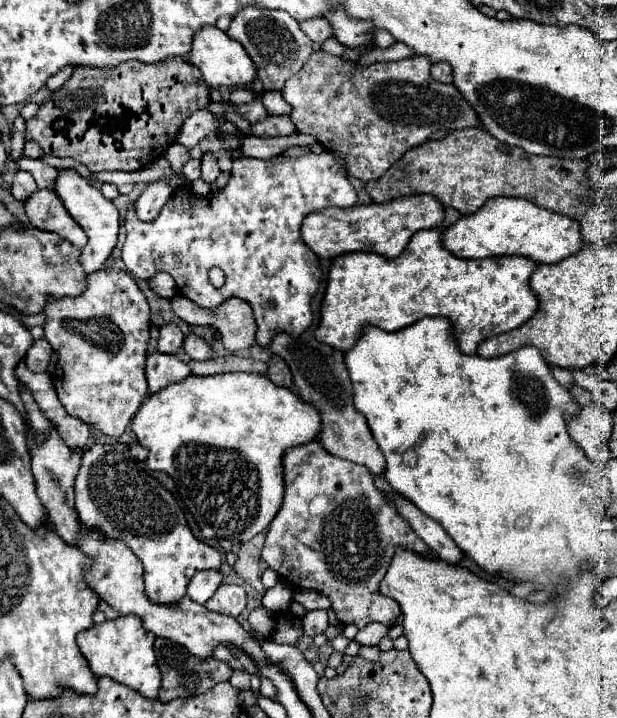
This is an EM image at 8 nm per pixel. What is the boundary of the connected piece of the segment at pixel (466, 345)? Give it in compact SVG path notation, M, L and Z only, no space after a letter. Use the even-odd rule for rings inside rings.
M441 230L417 232L395 260L387 260L369 252L341 254L331 262L329 268L327 290L321 304L321 322L315 330L315 340L335 350L347 352L359 340L365 326L377 326L381 330L401 330L425 316L443 316L453 326L457 348L463 354L475 354L479 342L519 328L537 312L539 300L529 288L529 278L535 268L535 262L525 260L521 256L499 256L487 260L453 258L441 246Z

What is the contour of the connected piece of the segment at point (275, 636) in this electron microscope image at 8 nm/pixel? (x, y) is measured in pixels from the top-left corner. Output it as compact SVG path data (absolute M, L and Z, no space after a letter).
M283 610L283 612L273 612L273 620L275 620L275 628L271 632L271 640L277 644L295 646L299 642L299 638L303 636L301 618L291 614L289 610Z

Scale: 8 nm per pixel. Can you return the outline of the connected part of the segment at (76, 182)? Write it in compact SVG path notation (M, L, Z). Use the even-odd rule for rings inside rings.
M59 170L57 186L55 192L61 196L61 202L67 206L71 218L85 230L89 236L89 244L81 252L81 262L87 274L99 270L105 260L111 256L115 244L117 244L117 234L119 234L119 212L113 206L111 200L107 200L101 190L93 188L83 176L79 176L75 170Z

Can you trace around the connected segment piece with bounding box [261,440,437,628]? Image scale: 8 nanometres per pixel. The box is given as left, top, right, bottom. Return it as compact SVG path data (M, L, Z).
M313 440L311 444L299 448L291 448L291 452L285 452L283 466L285 466L285 500L279 514L269 526L261 558L267 562L271 570L275 570L281 576L281 580L289 582L291 586L303 590L315 590L327 596L333 604L337 618L345 626L355 624L357 628L363 628L371 622L393 626L401 610L397 608L395 600L379 592L379 584L387 574L395 548L411 550L431 560L435 560L437 554L419 536L415 536L409 522L375 486L373 476L367 474L367 468L351 464L349 460L337 460L319 444L319 440Z

